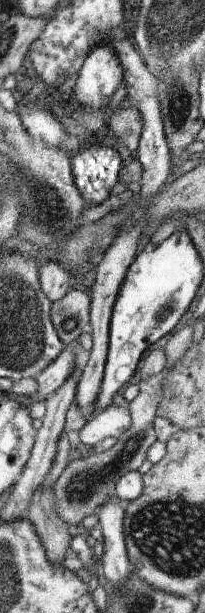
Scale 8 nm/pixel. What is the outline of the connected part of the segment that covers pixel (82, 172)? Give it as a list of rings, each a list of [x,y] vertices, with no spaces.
[[[89,147],[72,158],[73,181],[87,201],[86,208],[97,207],[109,199],[112,188],[119,183],[122,167],[119,153],[109,147]]]

